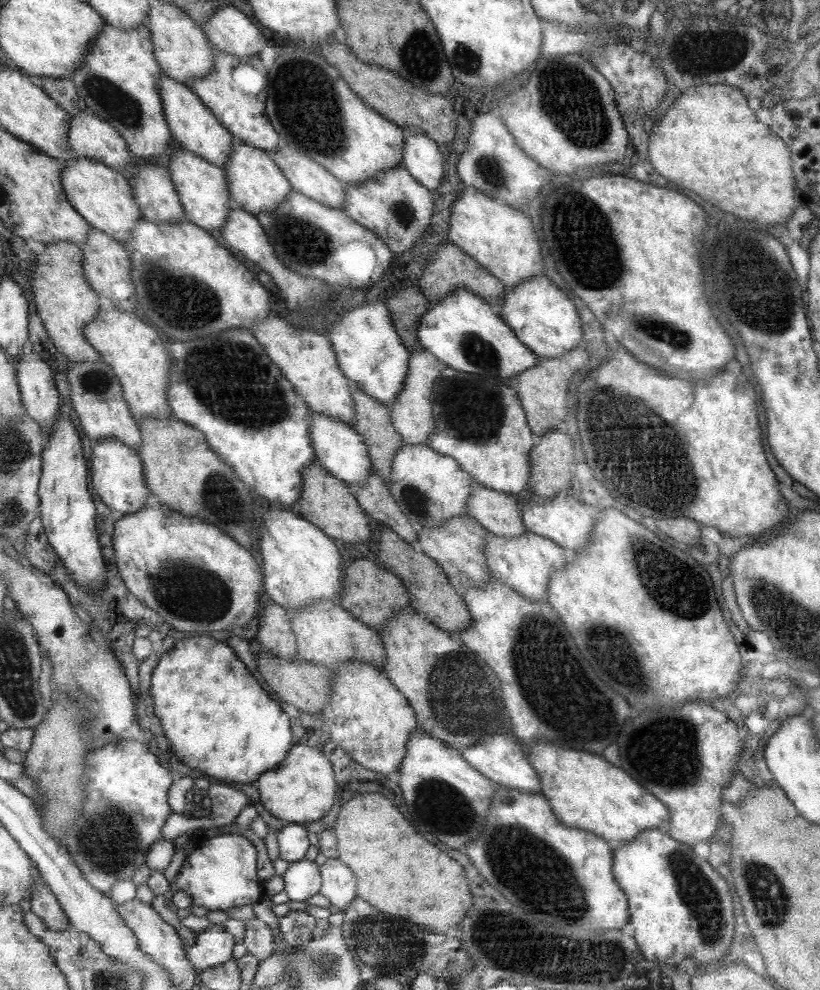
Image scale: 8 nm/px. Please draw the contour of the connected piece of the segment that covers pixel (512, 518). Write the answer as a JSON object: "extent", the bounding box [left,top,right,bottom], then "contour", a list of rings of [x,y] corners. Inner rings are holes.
{"extent":[468,483,527,538],"contour":[[[476,483],[471,499],[469,499],[468,508],[468,514],[475,517],[490,533],[513,538],[514,536],[521,536],[527,531],[521,516],[522,508],[517,504],[515,496],[497,492]]]}

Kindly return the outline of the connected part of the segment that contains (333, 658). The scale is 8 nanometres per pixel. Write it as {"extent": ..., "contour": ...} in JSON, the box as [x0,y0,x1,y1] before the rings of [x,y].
{"extent":[293,600,386,672],"contour":[[[318,600],[313,606],[293,612],[293,628],[299,644],[301,659],[321,664],[330,669],[342,666],[350,660],[360,660],[385,672],[386,648],[381,634],[364,621],[359,620],[352,612],[345,610],[341,604],[331,600]]]}

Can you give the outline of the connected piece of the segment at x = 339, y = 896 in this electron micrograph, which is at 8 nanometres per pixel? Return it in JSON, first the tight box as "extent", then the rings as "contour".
{"extent":[320,859,357,912],"contour":[[[327,859],[320,866],[323,886],[321,894],[326,896],[331,904],[343,912],[349,906],[357,894],[357,878],[353,876],[353,871],[338,859]]]}

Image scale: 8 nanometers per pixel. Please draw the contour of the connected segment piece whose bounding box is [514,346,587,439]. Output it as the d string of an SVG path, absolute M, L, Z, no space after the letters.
M579 346L557 358L543 359L538 357L537 365L525 370L514 380L517 397L527 414L528 428L532 430L535 439L549 433L551 428L562 428L563 418L567 416L567 412L563 408L565 408L565 402L567 402L565 398L569 394L569 382L585 366L587 366L587 352L583 350L583 346Z

